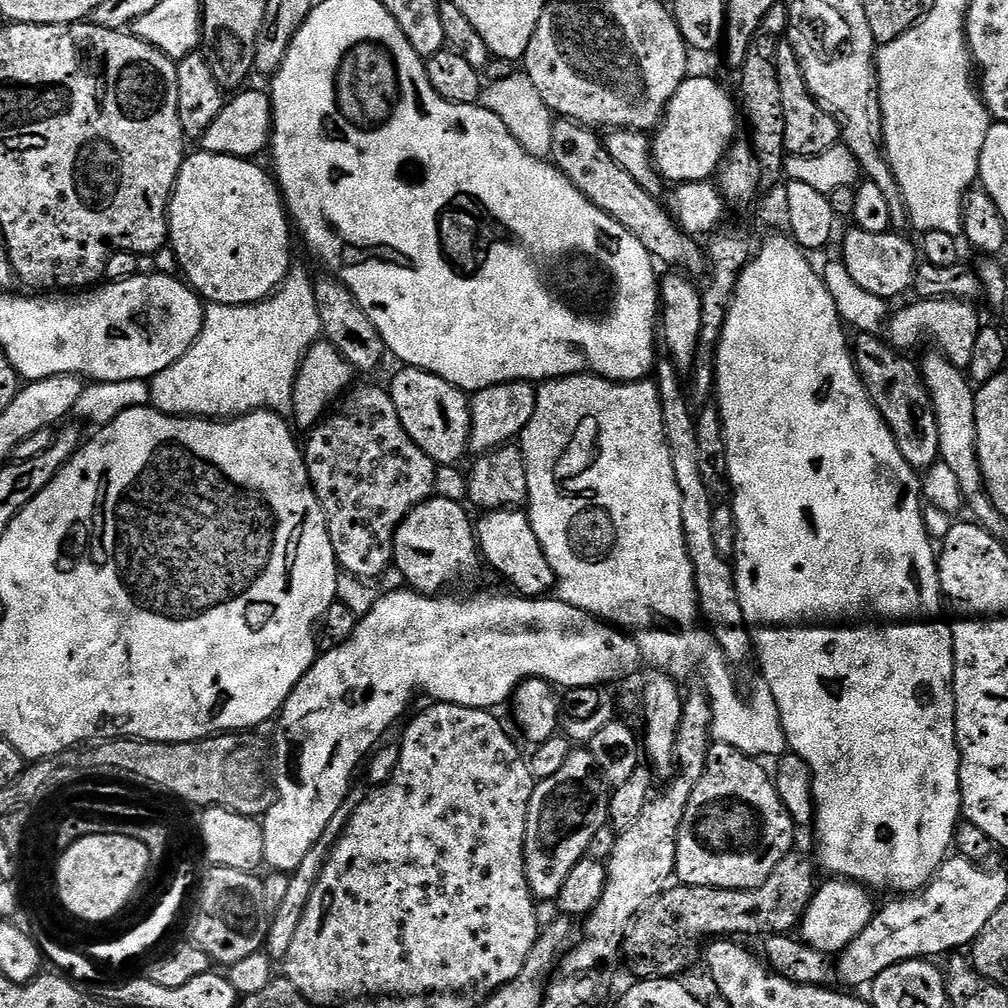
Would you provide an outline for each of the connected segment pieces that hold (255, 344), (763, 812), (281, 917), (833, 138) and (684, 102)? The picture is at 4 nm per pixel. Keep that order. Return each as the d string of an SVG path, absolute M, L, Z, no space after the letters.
M289 275L288 279L272 293L271 297L258 304L213 304L207 305L204 325L199 325L190 350L166 370L153 376L150 386L143 380L130 382L99 383L85 385L82 394L74 402L71 417L82 422L91 421L101 428L128 409L145 407L149 402L158 412L181 418L207 418L217 422L225 418L246 416L250 412L269 411L284 414L292 406L292 390L296 371L313 344L321 339L318 322L318 306L314 298L313 277Z
M713 743L708 761L676 834L675 879L684 886L711 888L757 888L793 851L798 835L796 823L778 798L776 781L759 759Z
M353 786L348 789L348 796L344 799L344 805L330 818L326 830L322 830L322 838L310 846L310 850L302 857L302 862L289 875L289 886L284 895L282 903L278 910L270 916L268 920L268 935L264 937L263 951L268 953L268 957L274 962L283 962L286 954L290 954L290 945L294 943L294 933L298 931L298 922L302 922L302 914L306 910L306 902L310 902L310 894L314 894L314 886L326 866L329 854L332 853L332 847L340 841L340 835L346 830L346 826L352 817L352 811L360 805L365 798L363 791L359 792L359 787Z
M787 42L777 43L776 65L778 66L778 86L782 90L782 111L786 113L785 153L788 156L813 156L814 154L822 154L822 150L830 150L835 144L841 143L842 125L839 119L810 94L810 90L806 86L806 78L802 74L802 66L798 62L791 44Z
M695 74L684 79L674 98L668 100L668 109L651 141L652 158L661 177L668 182L674 180L677 185L711 181L737 139L736 116L738 120L738 104L733 93L731 96L718 81Z

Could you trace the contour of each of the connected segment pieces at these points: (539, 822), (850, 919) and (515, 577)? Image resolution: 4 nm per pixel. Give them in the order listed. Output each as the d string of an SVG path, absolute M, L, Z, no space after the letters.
M573 750L570 758L566 758L566 763L551 778L537 783L526 814L524 839L526 882L537 901L555 901L570 870L587 857L594 834L608 824L609 795L594 758L586 750Z
M832 878L827 881L829 884L821 883L816 892L812 895L812 901L808 909L804 911L804 919L798 925L799 935L804 943L814 950L839 954L844 951L862 930L872 921L874 907L869 889L843 878Z
M501 508L498 512L484 512L475 525L476 542L485 565L501 572L515 591L525 598L544 598L555 589L552 567L532 529L527 511Z

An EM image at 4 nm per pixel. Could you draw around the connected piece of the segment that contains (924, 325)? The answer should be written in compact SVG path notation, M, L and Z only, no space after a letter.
M917 299L916 304L908 304L905 308L900 308L891 313L886 324L886 339L893 348L901 353L911 353L911 348L916 348L923 342L924 336L929 336L933 340L935 347L944 353L946 359L958 366L961 370L967 370L970 366L970 357L974 354L974 345L982 327L980 316L976 313L976 304L967 300L922 300Z

